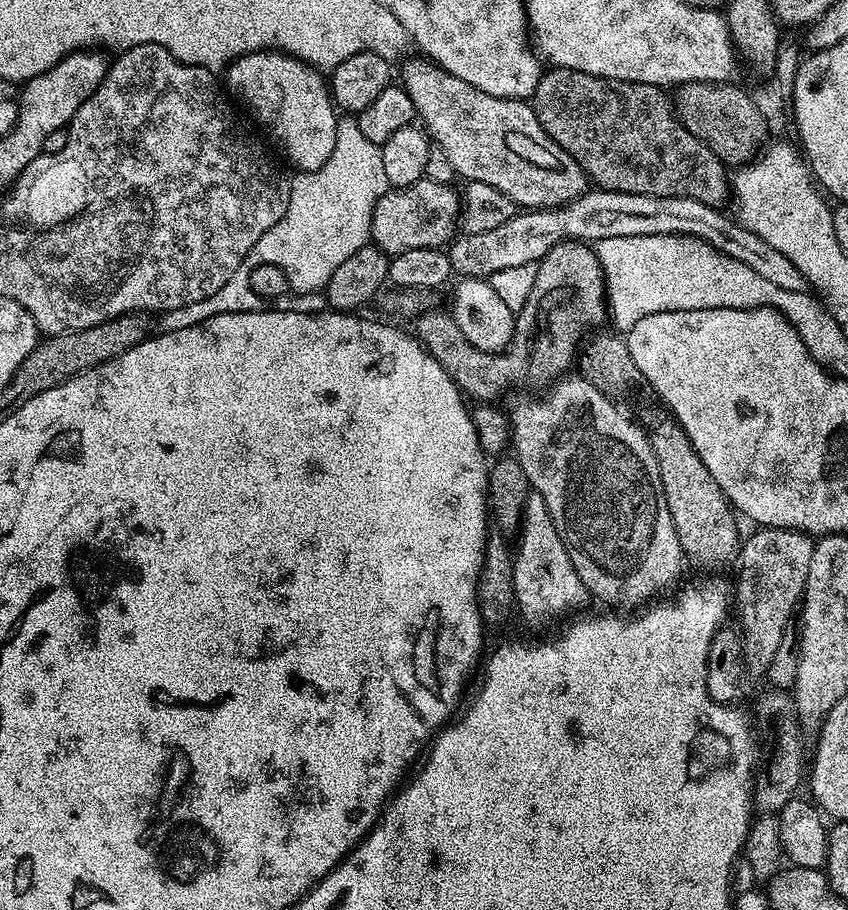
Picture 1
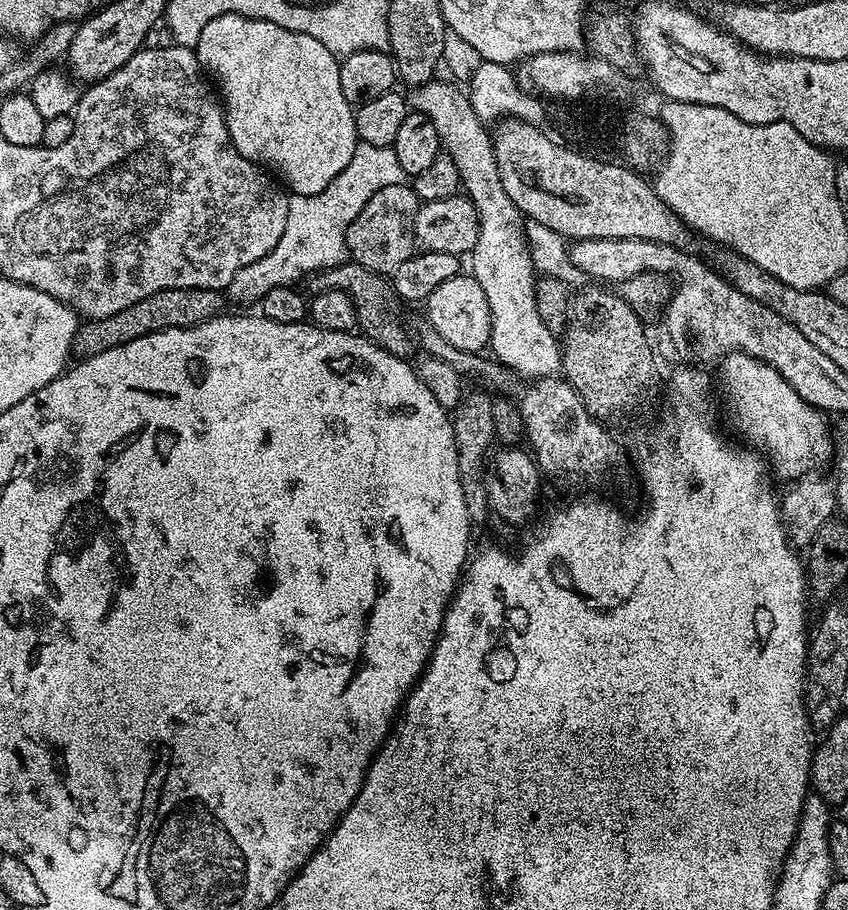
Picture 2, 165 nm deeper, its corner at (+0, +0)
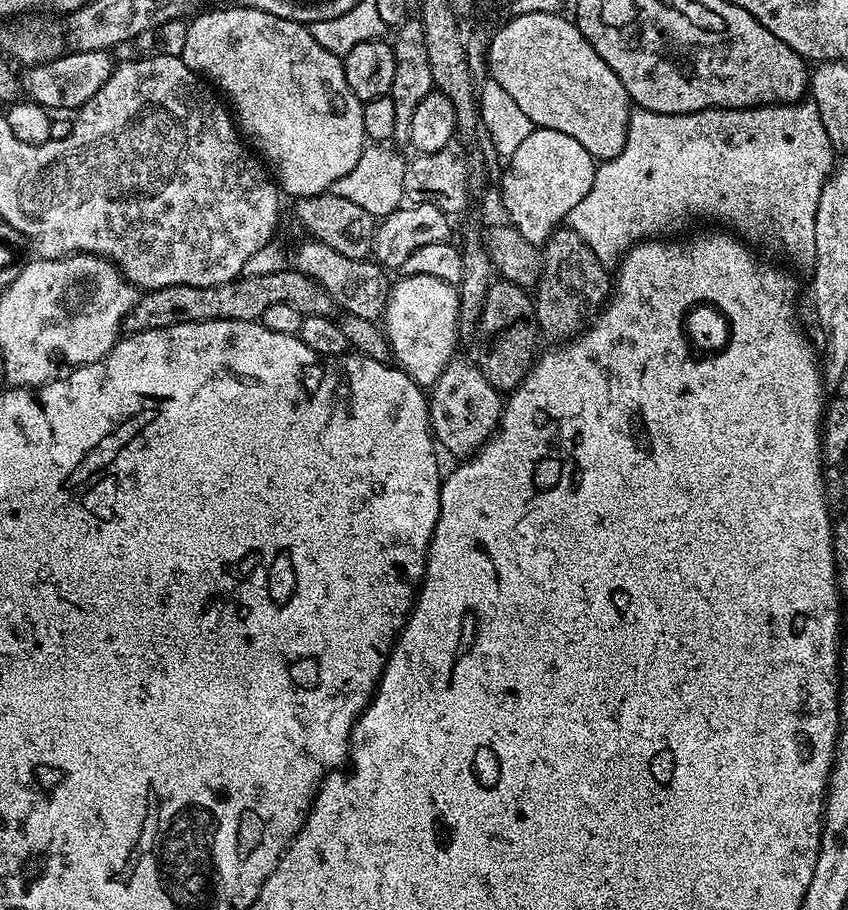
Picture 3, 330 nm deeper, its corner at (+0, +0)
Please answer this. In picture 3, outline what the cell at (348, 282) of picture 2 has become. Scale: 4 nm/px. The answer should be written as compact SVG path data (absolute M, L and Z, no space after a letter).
M277 270L270 274L250 276L241 275L230 282L222 282L218 286L166 286L145 291L137 299L124 319L123 331L145 332L146 330L162 330L166 326L178 326L190 322L210 322L211 320L255 320L259 321L266 309L277 302L285 306L294 306L303 316L335 317L338 307L318 281L295 270L283 272Z

